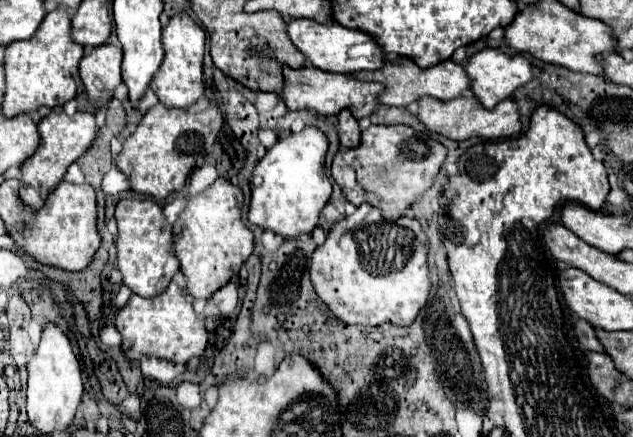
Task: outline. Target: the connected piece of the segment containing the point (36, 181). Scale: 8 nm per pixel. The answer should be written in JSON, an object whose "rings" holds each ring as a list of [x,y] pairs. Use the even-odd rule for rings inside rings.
{"rings":[[[53,110],[49,116],[45,116],[39,122],[39,134],[41,134],[41,148],[21,166],[21,190],[19,196],[25,204],[33,208],[41,208],[45,198],[57,188],[57,184],[63,180],[67,168],[81,158],[95,142],[97,138],[97,124],[93,112],[75,112],[73,116],[67,116],[63,110]]]}

